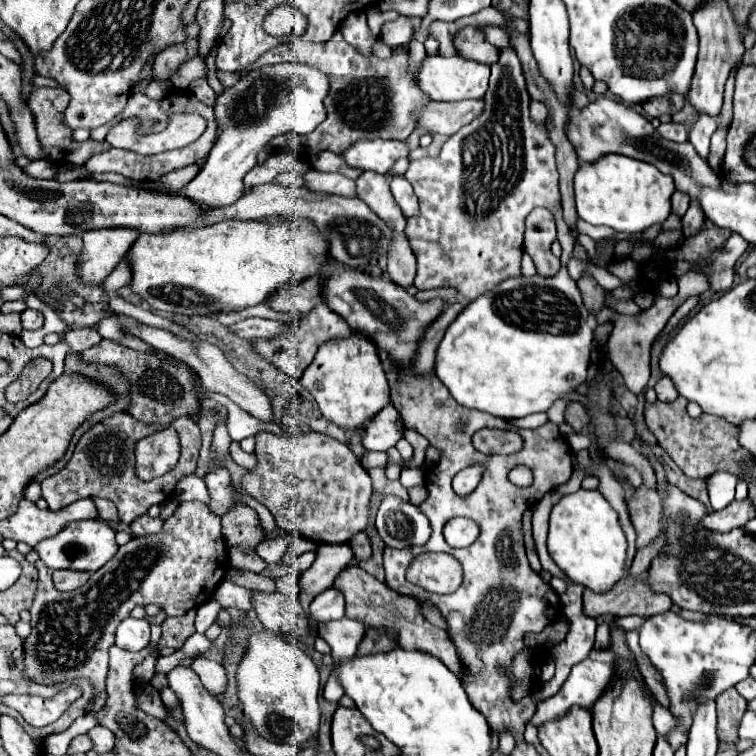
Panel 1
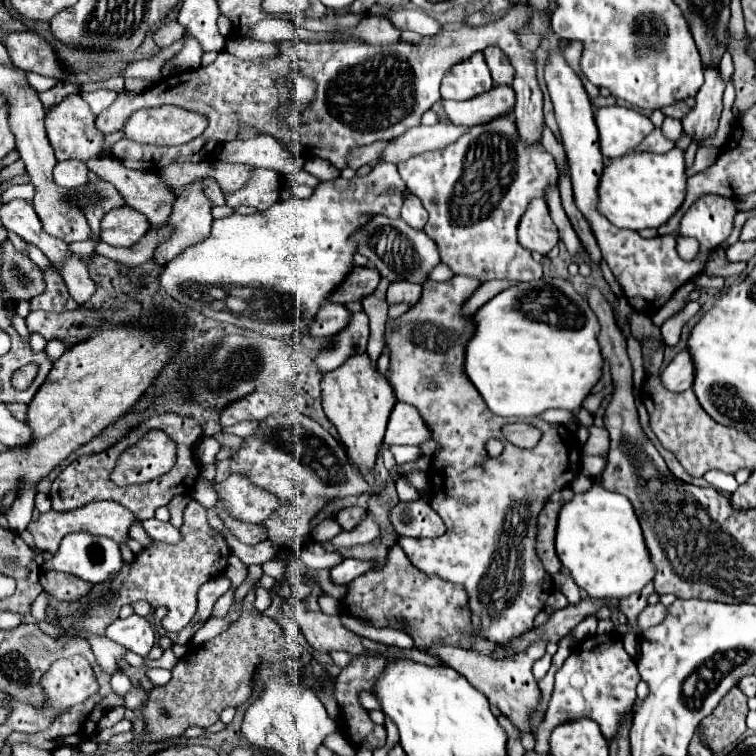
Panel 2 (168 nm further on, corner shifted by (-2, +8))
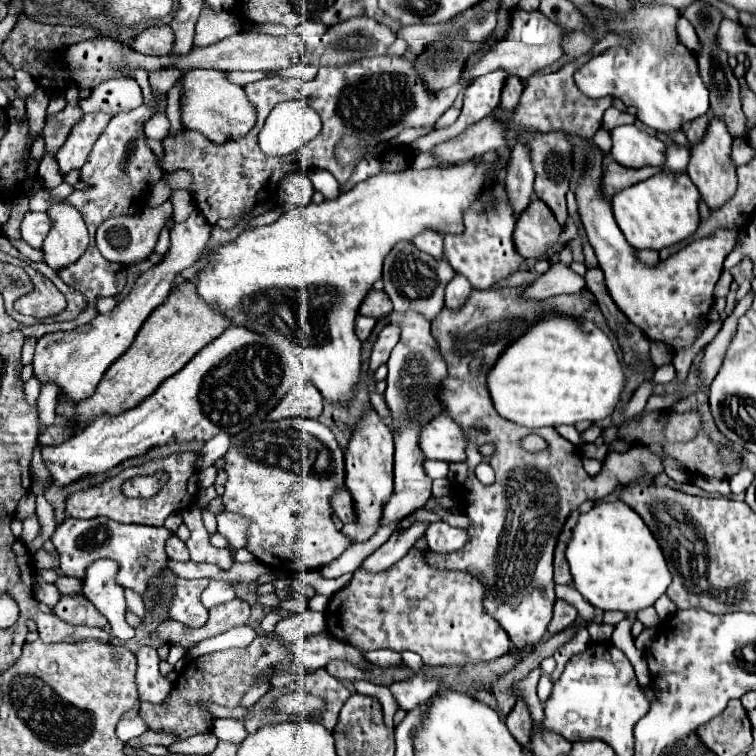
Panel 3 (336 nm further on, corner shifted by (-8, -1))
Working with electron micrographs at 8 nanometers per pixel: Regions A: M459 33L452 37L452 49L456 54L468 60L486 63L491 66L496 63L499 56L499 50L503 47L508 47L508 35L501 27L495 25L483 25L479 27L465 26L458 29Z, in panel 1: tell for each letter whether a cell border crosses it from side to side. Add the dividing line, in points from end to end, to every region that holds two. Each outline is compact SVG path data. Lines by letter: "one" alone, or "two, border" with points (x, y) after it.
A: two, border (480, 28), (483, 37), (499, 49)

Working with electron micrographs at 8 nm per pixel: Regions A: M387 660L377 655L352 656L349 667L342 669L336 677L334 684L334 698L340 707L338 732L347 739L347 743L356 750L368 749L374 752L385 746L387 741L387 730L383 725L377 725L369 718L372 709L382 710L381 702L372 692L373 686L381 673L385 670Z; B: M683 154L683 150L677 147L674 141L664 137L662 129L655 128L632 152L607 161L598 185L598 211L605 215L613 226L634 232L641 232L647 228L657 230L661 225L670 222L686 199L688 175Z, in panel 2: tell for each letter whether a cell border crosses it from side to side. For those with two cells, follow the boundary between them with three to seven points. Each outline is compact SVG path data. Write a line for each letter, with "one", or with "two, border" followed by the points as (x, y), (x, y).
A: two, border (371, 692), (363, 691), (359, 695), (360, 704), (368, 712)
B: two, border (676, 146), (661, 153), (632, 152)

